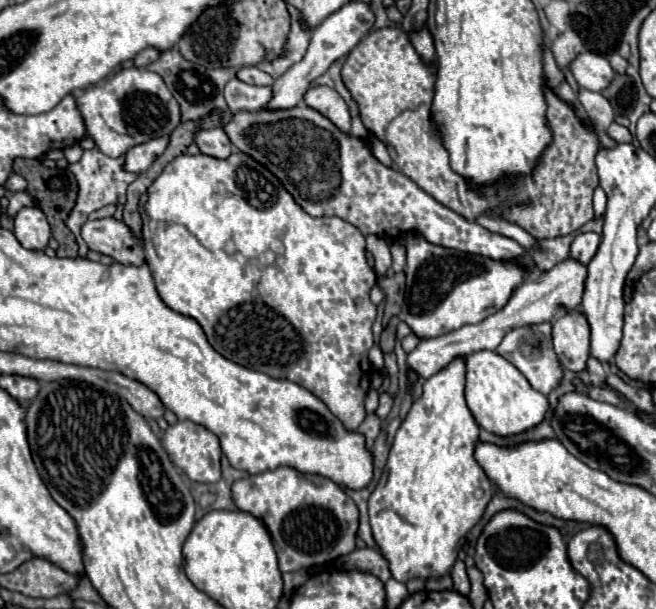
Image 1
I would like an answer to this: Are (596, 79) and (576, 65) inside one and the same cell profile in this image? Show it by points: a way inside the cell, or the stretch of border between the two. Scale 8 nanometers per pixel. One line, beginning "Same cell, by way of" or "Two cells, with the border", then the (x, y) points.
Same cell, by way of (594, 79)

